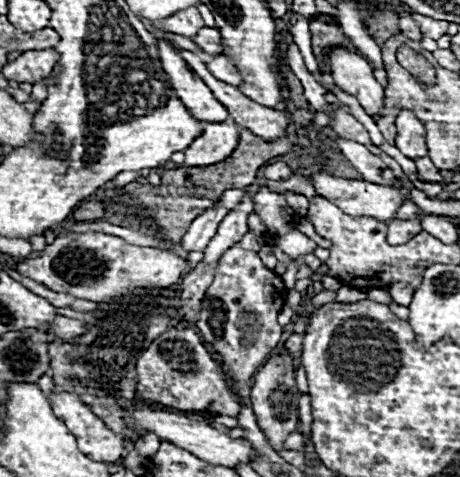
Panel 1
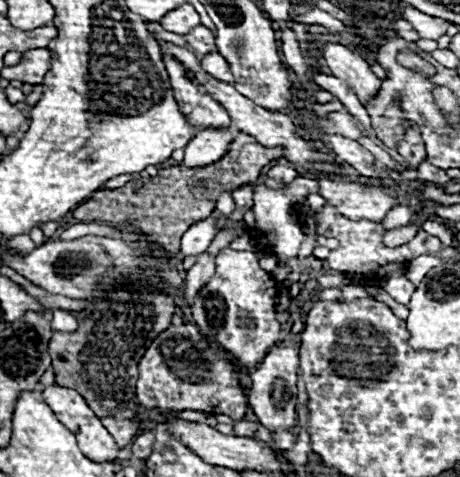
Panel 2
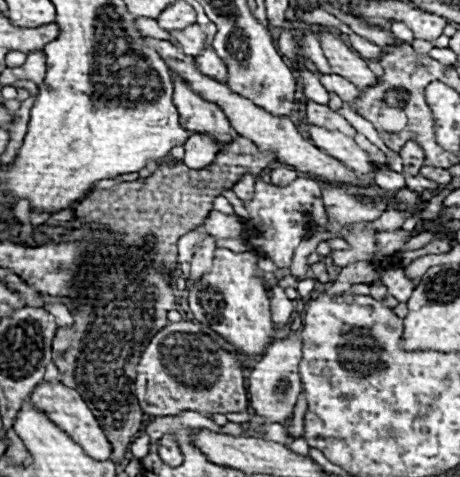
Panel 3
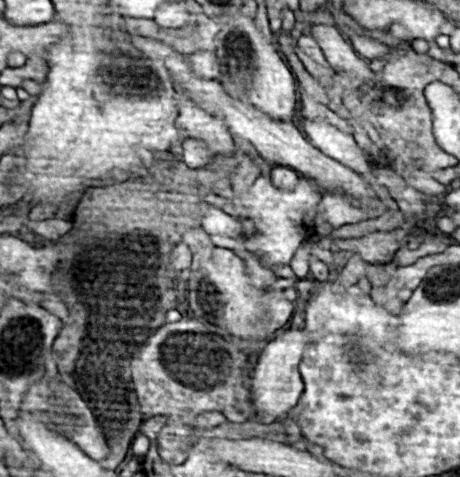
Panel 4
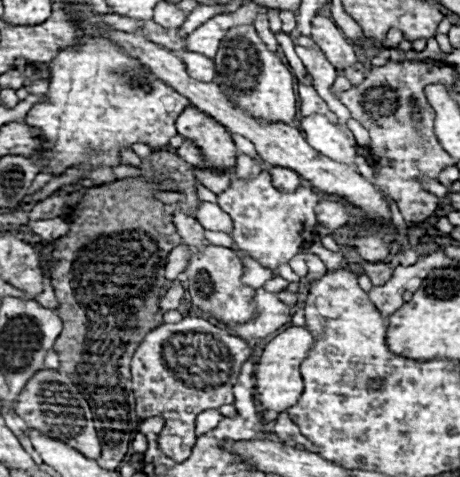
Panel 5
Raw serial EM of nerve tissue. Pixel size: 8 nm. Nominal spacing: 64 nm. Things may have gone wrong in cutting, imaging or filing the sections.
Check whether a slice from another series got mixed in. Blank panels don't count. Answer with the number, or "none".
none

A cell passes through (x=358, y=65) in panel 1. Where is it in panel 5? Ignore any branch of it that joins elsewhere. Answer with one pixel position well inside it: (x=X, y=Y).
(x=325, y=34)

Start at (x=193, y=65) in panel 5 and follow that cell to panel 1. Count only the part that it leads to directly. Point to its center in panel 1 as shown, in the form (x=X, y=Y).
(x=222, y=68)

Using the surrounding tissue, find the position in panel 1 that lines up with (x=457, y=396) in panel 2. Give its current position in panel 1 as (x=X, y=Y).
(x=457, y=396)

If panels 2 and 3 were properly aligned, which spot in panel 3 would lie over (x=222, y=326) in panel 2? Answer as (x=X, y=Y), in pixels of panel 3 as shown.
(x=222, y=326)

